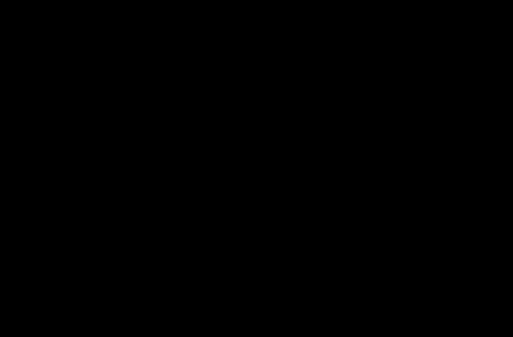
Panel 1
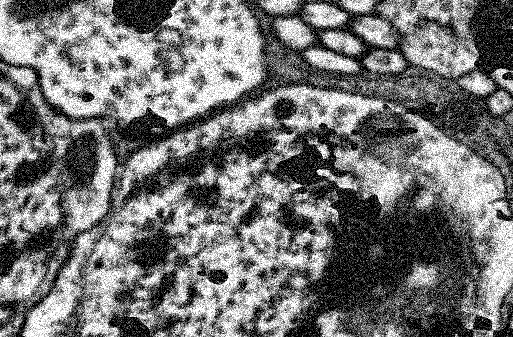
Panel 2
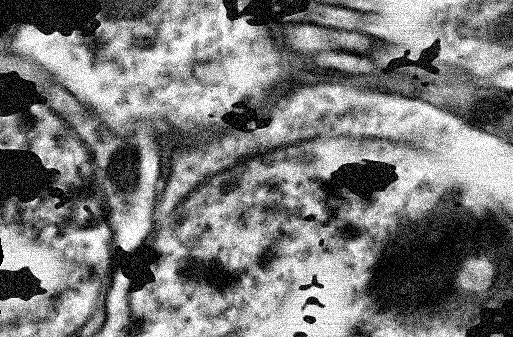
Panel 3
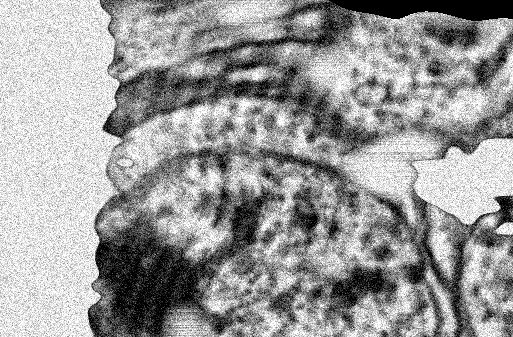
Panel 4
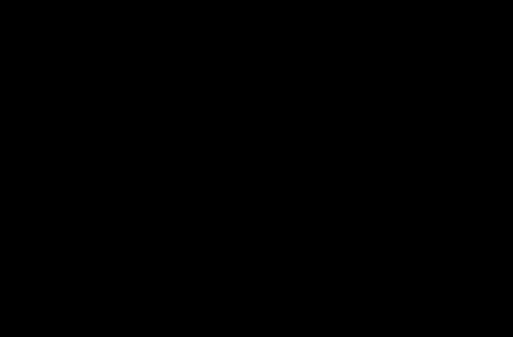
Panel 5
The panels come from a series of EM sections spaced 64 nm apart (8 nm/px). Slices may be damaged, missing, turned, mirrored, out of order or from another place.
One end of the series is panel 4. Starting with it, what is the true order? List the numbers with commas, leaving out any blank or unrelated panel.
4, 3, 2

